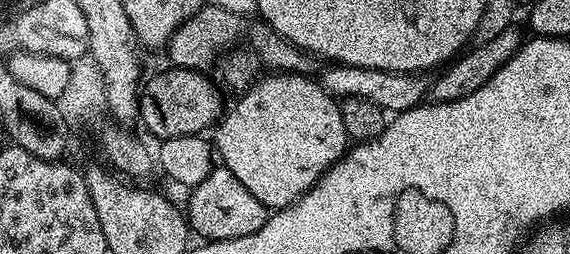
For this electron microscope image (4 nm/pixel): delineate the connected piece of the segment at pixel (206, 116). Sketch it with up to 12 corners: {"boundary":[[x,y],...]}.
{"boundary":[[203,71],[146,80],[138,118],[156,140],[203,135],[225,111]]}

